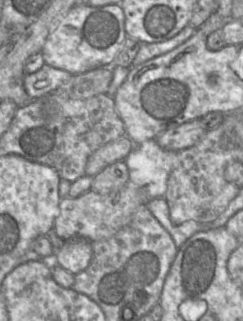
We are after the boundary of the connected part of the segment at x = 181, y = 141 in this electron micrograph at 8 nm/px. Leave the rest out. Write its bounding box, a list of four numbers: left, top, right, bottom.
[156,119,207,151]

